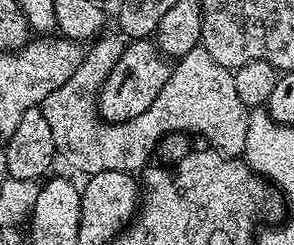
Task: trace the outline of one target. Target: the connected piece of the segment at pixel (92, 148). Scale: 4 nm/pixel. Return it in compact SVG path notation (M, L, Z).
M107 33L99 37L97 41L89 47L88 53L83 57L80 68L72 76L72 80L60 84L52 96L48 96L41 104L45 118L52 131L52 140L57 157L62 158L74 170L79 170L82 176L89 176L96 172L138 172L143 169L155 157L158 143L169 134L180 134L185 132L187 135L195 136L199 134L202 138L207 138L209 145L213 149L227 155L238 156L242 154L244 148L244 139L248 137L248 120L250 119L250 110L242 103L240 96L236 92L236 80L232 71L216 64L212 56L204 49L196 49L188 52L183 58L176 62L176 86L178 82L178 102L166 102L159 100L148 108L148 112L137 114L132 120L127 122L105 122L98 115L98 93L108 80L108 72L116 68L116 60L124 56L124 48L127 39L121 33Z

